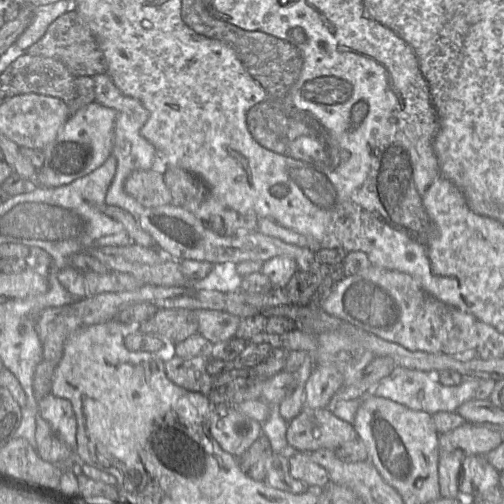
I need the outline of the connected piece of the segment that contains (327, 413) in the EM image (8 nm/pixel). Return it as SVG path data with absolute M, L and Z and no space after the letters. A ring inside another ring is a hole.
M304 409L288 422L286 438L293 452L312 453L337 450L358 438L352 424L339 419L328 409Z

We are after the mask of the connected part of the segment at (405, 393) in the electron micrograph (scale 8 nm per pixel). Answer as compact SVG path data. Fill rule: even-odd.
M398 369L392 376L383 380L370 394L406 406L414 411L422 411L433 416L438 412L455 412L463 403L473 399L473 394L483 382L477 377L464 377L458 386L443 386L434 375L408 369Z

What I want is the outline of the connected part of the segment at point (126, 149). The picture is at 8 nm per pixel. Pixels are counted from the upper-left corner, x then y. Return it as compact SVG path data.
M107 73L92 77L94 80L95 101L116 111L111 155L116 159L116 172L107 191L105 203L120 207L138 218L145 209L136 199L128 195L124 184L129 175L137 170L148 170L153 164L156 149L140 133L149 118L149 112L137 99L124 95Z

